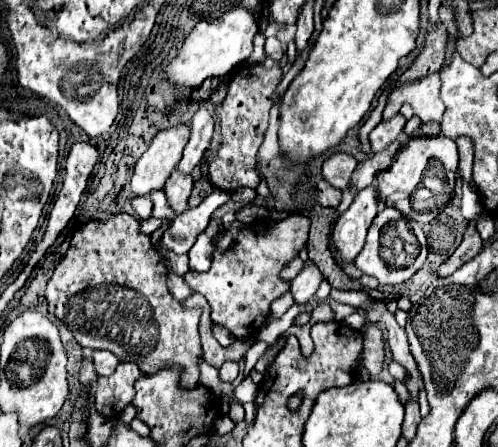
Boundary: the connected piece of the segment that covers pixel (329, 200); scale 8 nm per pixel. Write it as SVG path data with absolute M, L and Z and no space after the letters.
M324 179L318 183L318 201L320 201L322 207L338 207L340 199L342 199L342 191L334 189Z

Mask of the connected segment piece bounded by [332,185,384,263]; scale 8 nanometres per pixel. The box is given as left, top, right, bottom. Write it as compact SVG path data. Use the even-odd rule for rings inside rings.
M374 185L356 193L348 211L342 213L338 217L338 221L334 223L332 239L336 243L340 263L354 261L354 257L360 253L360 249L364 245L366 231L368 231L372 219L376 217L376 213L382 207L384 207L384 203L380 201Z

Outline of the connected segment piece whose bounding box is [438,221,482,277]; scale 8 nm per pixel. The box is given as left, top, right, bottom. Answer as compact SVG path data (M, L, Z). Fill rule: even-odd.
M474 221L470 223L466 235L464 235L464 241L460 243L460 247L450 255L450 259L446 259L440 267L438 267L438 277L448 277L452 275L458 267L462 267L464 263L468 263L470 259L476 257L476 253L480 251L482 247L482 239L474 227Z

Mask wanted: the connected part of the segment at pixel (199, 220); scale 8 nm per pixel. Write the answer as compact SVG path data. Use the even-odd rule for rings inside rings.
M214 189L198 207L188 209L186 213L178 215L172 223L170 229L164 231L162 235L162 243L166 245L166 249L170 249L172 253L188 253L190 247L194 245L196 237L206 229L212 213L224 205L230 199L230 195L222 189Z

